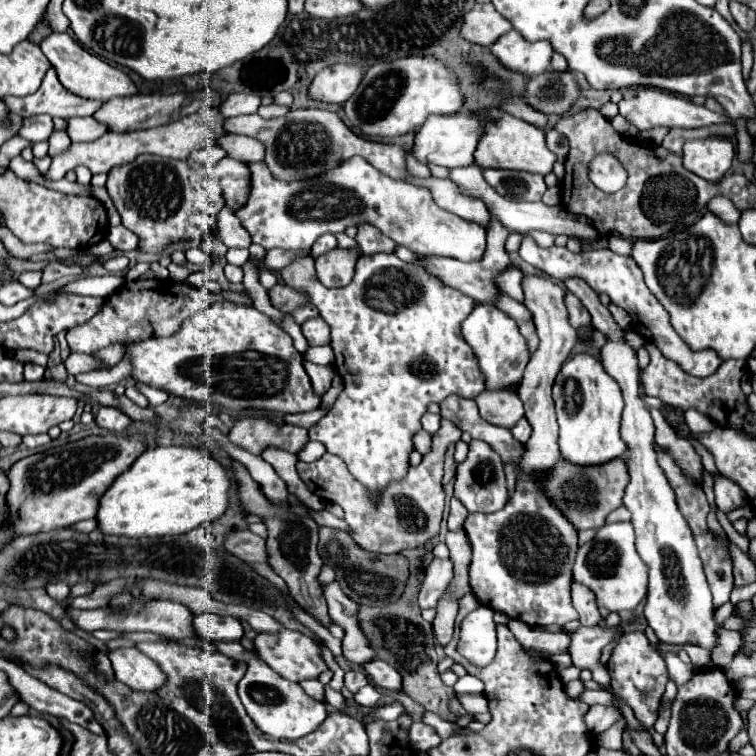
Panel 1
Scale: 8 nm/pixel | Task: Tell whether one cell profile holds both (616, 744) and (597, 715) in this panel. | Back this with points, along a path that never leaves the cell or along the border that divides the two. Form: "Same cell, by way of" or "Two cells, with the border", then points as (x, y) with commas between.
Two cells, with the border (596, 738), (598, 737), (598, 734), (602, 734), (602, 732), (605, 732), (608, 728), (610, 728), (612, 724), (615, 724), (616, 720), (625, 720)

